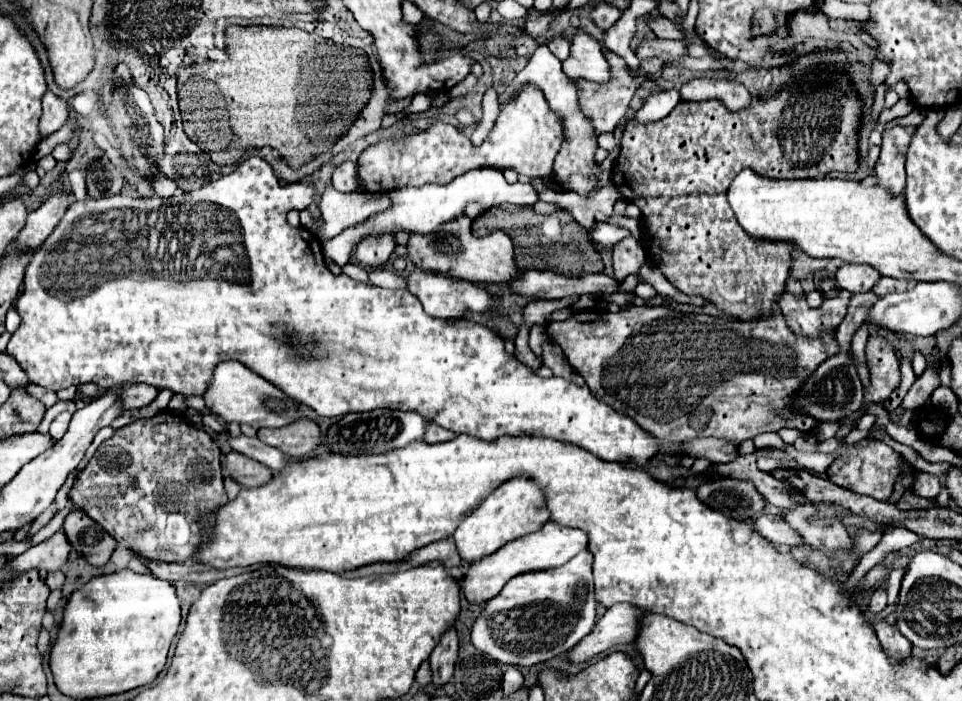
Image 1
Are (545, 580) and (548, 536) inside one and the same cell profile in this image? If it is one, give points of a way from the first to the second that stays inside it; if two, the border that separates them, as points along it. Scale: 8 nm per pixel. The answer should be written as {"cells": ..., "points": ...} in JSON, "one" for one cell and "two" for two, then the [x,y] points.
{"cells":"two","points":[[506,585],[509,584],[509,581],[523,573],[560,567],[575,557],[577,553],[587,550]]}

